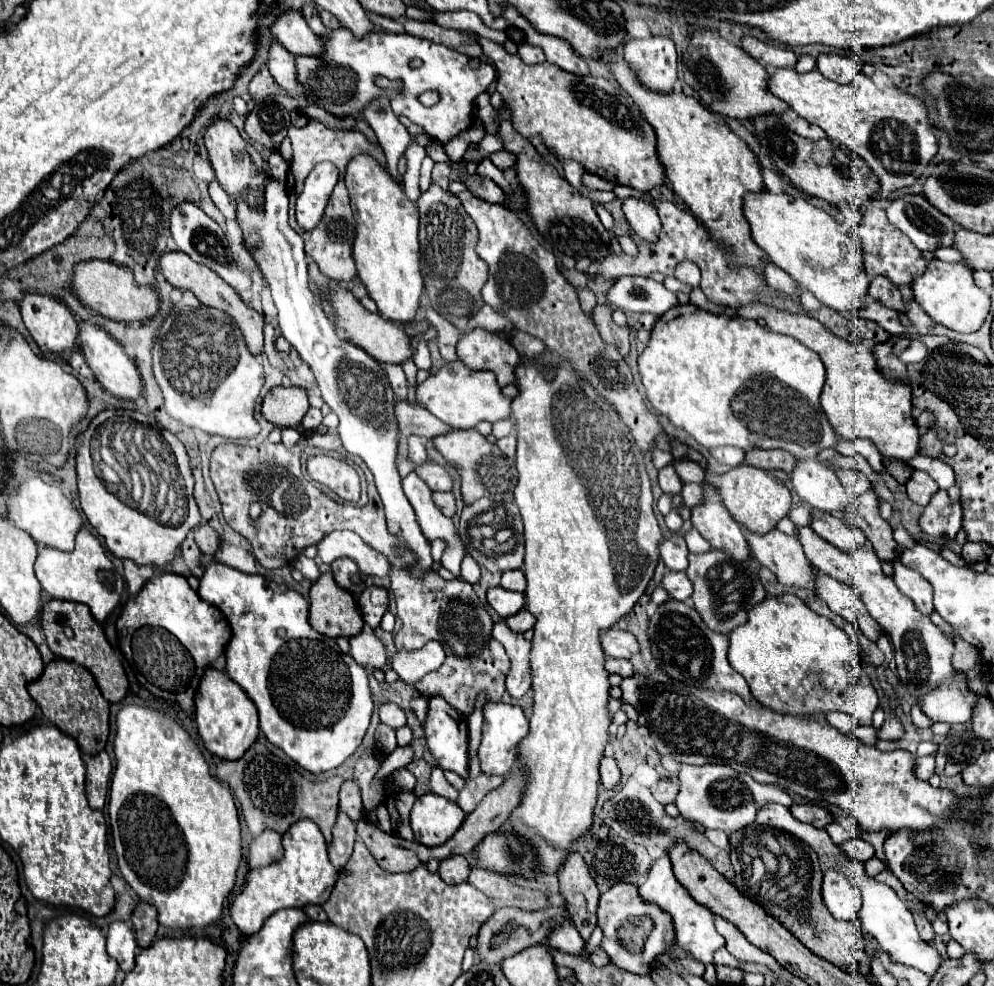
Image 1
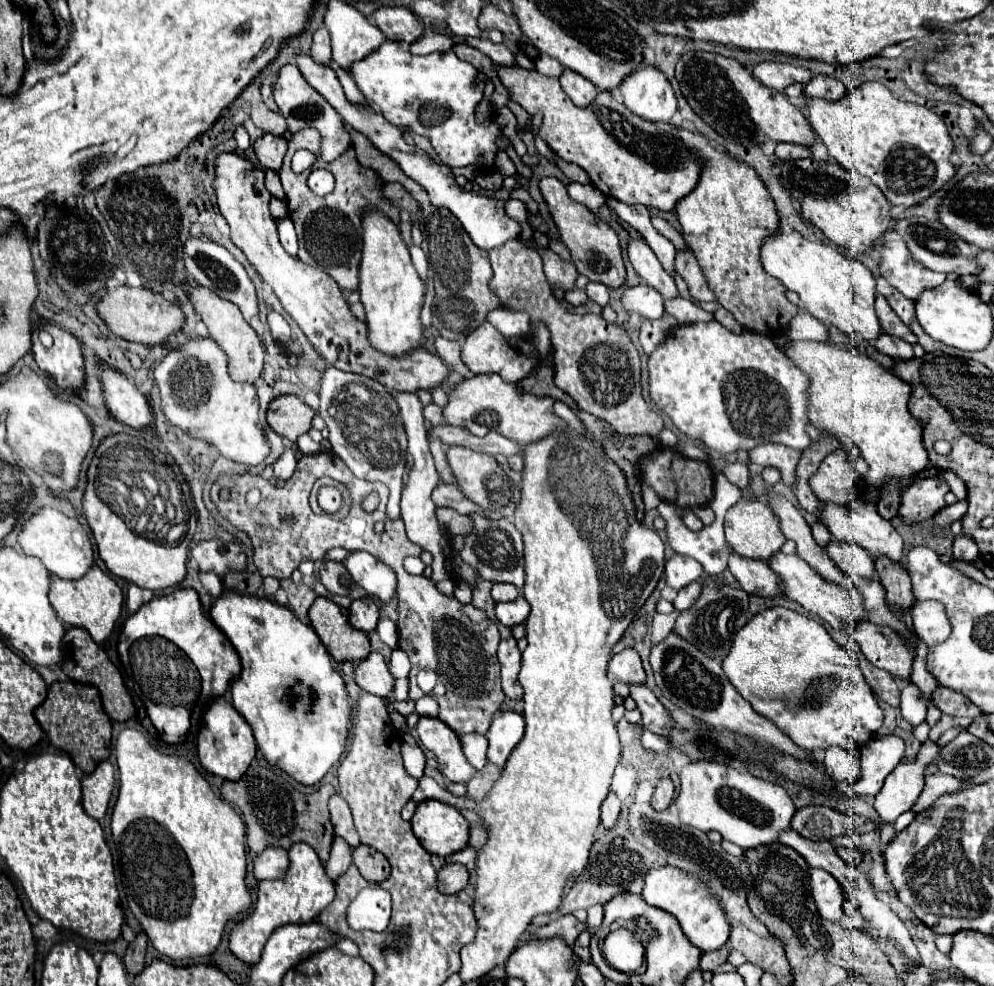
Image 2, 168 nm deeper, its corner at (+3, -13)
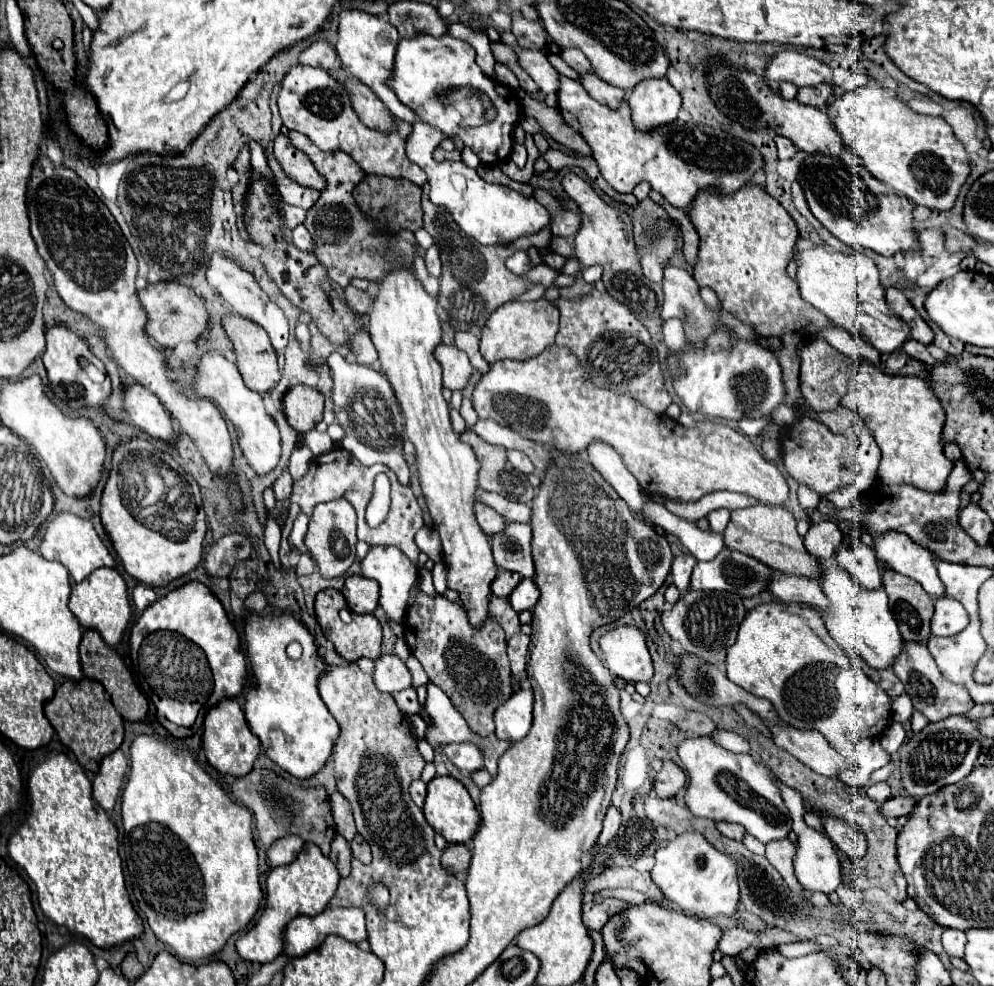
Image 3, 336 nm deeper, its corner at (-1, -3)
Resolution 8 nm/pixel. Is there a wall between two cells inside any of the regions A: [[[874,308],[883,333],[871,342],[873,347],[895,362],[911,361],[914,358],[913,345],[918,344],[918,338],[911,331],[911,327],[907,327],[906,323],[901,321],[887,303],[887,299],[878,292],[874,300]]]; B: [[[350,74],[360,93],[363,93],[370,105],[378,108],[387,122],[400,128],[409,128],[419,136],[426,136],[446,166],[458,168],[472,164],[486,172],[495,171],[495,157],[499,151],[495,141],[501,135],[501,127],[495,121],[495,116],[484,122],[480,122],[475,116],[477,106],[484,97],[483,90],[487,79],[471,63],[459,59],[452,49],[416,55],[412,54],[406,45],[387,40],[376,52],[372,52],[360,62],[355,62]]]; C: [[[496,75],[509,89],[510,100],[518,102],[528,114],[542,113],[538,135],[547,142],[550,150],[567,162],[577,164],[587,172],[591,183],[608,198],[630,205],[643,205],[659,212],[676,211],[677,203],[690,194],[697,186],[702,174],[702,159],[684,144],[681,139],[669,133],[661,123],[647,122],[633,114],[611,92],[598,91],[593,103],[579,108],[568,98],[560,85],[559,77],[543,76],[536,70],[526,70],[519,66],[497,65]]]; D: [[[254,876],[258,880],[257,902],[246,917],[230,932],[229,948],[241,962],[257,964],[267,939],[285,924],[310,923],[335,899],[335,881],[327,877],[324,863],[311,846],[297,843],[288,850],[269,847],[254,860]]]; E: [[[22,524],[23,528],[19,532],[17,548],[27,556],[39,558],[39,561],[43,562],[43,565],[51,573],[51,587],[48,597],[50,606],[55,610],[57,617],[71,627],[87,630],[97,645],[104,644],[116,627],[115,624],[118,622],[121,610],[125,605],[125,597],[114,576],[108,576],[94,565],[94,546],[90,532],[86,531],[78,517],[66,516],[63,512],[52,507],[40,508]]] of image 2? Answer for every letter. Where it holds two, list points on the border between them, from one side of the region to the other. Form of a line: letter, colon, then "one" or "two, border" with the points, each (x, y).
A: two, border (883, 333), (896, 335), (912, 345)
B: one
C: one
D: two, border (288, 851), (289, 865), (284, 876), (282, 878), (258, 881)
E: two, border (93, 564), (78, 579), (63, 579), (56, 575), (52, 576)

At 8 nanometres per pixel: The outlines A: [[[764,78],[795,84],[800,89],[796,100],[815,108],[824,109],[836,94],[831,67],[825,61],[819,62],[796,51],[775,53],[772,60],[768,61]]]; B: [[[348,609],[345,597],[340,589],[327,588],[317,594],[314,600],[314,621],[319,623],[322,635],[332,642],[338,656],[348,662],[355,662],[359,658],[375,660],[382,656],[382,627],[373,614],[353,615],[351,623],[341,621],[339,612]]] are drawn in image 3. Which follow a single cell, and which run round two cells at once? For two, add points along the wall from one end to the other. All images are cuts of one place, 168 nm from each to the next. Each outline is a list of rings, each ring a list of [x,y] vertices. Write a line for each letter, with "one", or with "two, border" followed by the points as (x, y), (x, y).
A: two, border (835, 88), (827, 82), (821, 82), (810, 86), (803, 86), (800, 89)
B: one

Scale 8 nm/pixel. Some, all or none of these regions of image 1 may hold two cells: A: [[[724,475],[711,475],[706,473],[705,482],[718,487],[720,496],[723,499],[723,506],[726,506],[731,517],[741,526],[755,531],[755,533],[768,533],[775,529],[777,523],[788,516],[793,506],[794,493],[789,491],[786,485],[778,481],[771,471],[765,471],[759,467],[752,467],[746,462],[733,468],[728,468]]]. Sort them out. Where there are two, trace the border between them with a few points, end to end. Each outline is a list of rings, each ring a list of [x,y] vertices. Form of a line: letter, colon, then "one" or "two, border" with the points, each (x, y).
A: one

